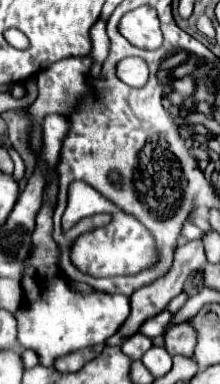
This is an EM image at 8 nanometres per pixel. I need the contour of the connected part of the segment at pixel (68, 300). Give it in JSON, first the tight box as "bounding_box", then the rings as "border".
{"bounding_box":[17,180,129,366],"border":[[[57,180],[49,184],[43,198],[43,208],[37,216],[37,226],[33,232],[33,252],[27,258],[25,272],[23,272],[23,294],[25,294],[25,308],[17,310],[17,324],[19,324],[19,344],[23,348],[31,348],[39,354],[43,366],[53,366],[59,356],[69,352],[89,348],[95,344],[105,344],[109,336],[113,336],[119,326],[129,316],[129,298],[119,294],[77,294],[67,278],[59,270],[59,250],[55,248],[53,240],[53,208],[57,202]]]}

